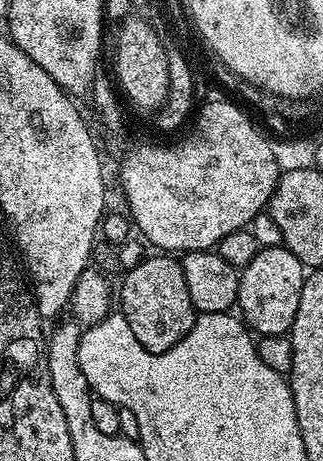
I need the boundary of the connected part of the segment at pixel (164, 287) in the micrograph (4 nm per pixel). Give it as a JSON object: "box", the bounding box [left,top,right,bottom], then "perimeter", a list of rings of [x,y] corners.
{"box":[119,252,198,354],"perimeter":[[[165,252],[154,255],[154,258],[153,255],[146,256],[138,266],[124,271],[119,312],[127,320],[135,340],[139,340],[147,352],[162,354],[175,348],[175,344],[191,332],[198,313],[191,304],[191,295],[187,293],[187,280],[183,280],[180,261]]]}

